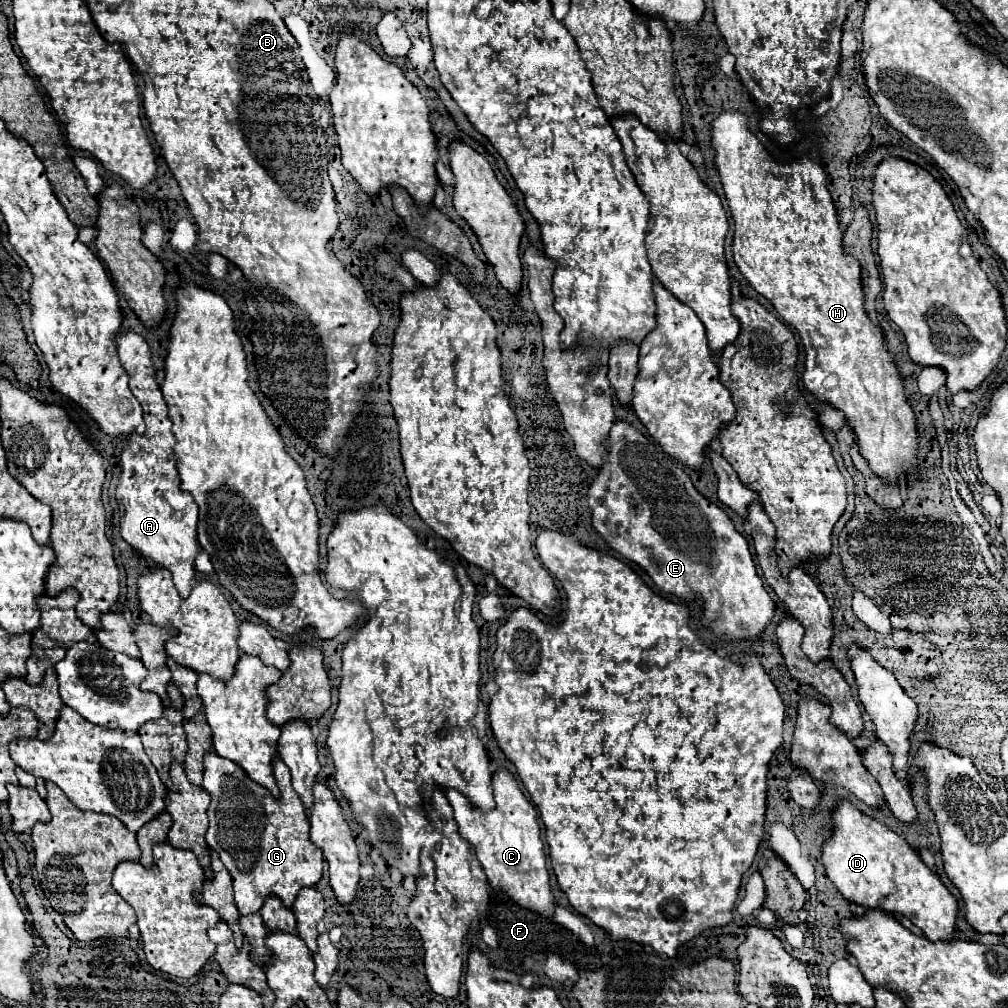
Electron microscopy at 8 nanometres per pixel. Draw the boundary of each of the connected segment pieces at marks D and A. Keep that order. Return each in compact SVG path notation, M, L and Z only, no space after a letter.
M842 801L834 811L832 837L822 845L822 859L830 881L844 899L866 909L900 913L916 923L930 941L952 941L956 933L958 901L932 873L920 855L884 823L860 813L852 803Z
M122 331L116 337L118 357L130 375L130 391L140 401L144 411L146 431L140 437L130 437L122 451L122 475L116 487L116 499L124 505L124 517L120 519L120 535L142 557L168 569L174 577L180 597L188 597L194 585L194 561L200 551L196 539L198 509L190 493L180 489L180 479L174 461L174 435L172 421L162 391L156 385L154 367L150 361L148 343L134 331Z

